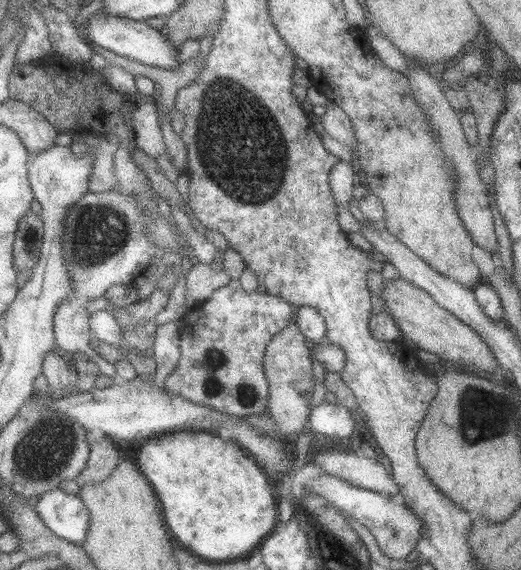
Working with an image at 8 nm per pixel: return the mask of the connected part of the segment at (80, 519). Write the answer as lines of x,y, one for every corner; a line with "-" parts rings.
59,486
44,493
36,508
57,535
74,544
83,544
89,537
93,522
92,509
80,494
69,494
63,486

